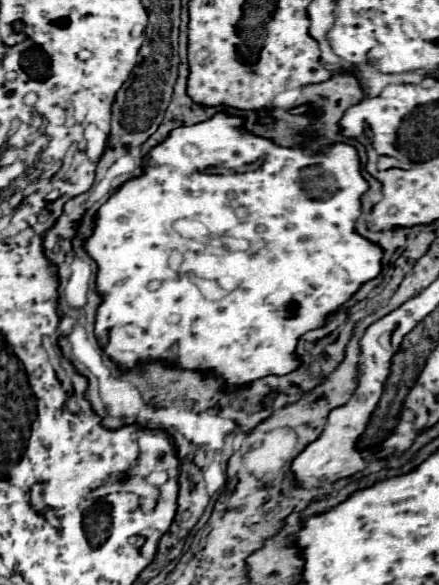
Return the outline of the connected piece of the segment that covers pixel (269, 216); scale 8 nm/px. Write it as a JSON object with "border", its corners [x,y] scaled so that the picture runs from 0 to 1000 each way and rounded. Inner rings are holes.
{"border":[[[506,190],[474,207],[460,207],[456,214],[392,221],[369,244],[346,251],[337,268],[346,279],[328,279],[323,299],[292,306],[223,357],[210,402],[191,412],[196,432],[223,453],[219,497],[232,504],[232,518],[219,532],[214,569],[232,600],[251,610],[255,621],[269,624],[278,638],[305,634],[310,627],[337,621],[374,621],[378,627],[433,634],[474,631],[483,644],[510,644],[528,665],[556,665],[556,658],[569,658],[592,644],[656,641],[683,627],[683,617],[674,617],[679,579],[692,569],[738,556],[738,542],[765,535],[765,528],[774,528],[774,521],[784,521],[834,480],[847,480],[866,470],[866,419],[847,419],[847,412],[811,398],[811,374],[820,371],[825,354],[820,337],[843,323],[838,309],[820,296],[820,268],[811,251],[793,244],[752,244],[729,251],[724,262],[706,262],[692,251],[642,251],[615,238],[560,224],[556,200]],[[392,429],[405,429],[421,439],[415,453],[405,450],[401,458],[394,455],[387,460],[385,450],[399,450],[401,444],[392,439]],[[401,468],[408,470],[405,480],[396,479]],[[533,482],[547,482],[538,494]]]}

